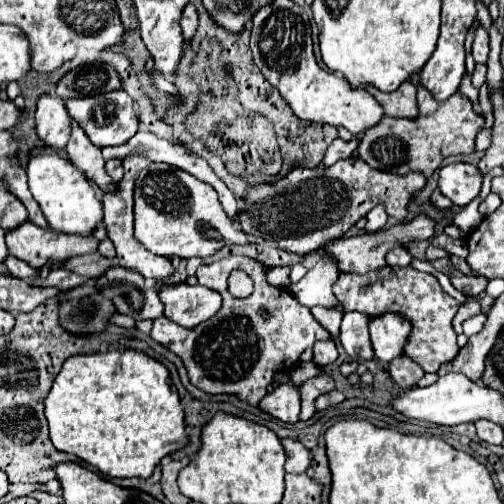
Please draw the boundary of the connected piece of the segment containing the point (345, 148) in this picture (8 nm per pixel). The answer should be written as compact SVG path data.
M336 138L336 140L330 144L330 148L328 148L326 156L324 156L324 166L332 166L334 162L338 162L338 160L342 160L342 158L350 158L350 156L354 154L354 150L358 148L358 144L360 144L360 140L344 142L344 140Z

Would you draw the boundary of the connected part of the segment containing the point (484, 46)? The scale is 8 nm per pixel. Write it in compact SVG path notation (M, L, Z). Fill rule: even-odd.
M476 28L476 36L474 36L474 42L472 42L472 56L476 62L486 62L488 58L488 32L486 28Z

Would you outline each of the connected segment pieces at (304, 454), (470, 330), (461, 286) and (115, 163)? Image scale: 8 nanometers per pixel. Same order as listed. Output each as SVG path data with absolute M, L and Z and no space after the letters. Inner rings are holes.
M284 438L282 440L284 450L286 450L286 472L306 472L306 468L310 466L310 452L308 448L292 438Z
M484 314L472 316L472 318L464 320L464 324L462 324L462 328L464 328L464 334L466 334L466 336L472 336L472 334L476 334L476 332L478 332L482 326L484 326Z
M458 276L458 278L452 278L452 284L456 290L468 294L468 296L476 296L480 294L486 286L488 286L488 278L486 276Z
M108 160L108 162L106 162L106 174L108 174L114 182L118 182L118 180L122 178L122 174L124 174L122 162L120 162L120 160Z

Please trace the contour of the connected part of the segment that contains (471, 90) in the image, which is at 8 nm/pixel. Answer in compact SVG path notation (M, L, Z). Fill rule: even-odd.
M464 76L464 78L462 78L462 82L460 82L460 88L458 88L458 94L466 94L468 98L474 98L472 102L476 102L476 104L478 104L478 90L472 86L472 82L470 82L470 76Z

